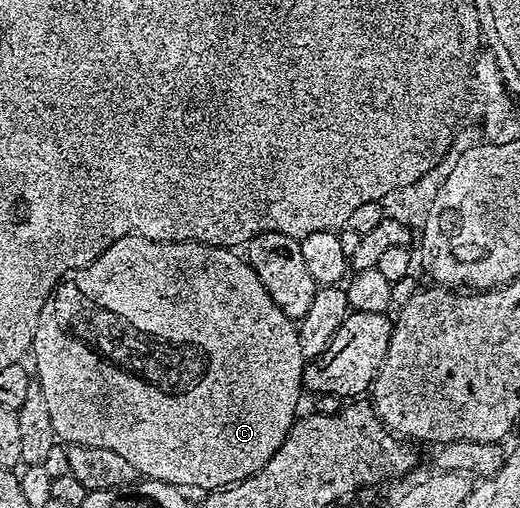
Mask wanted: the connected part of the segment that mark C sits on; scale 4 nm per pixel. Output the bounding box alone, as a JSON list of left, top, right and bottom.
[32,237,304,491]

